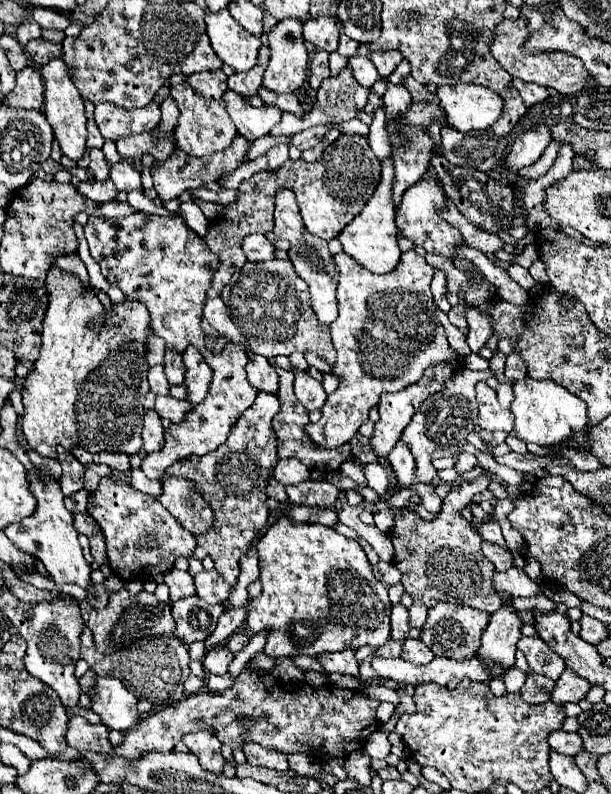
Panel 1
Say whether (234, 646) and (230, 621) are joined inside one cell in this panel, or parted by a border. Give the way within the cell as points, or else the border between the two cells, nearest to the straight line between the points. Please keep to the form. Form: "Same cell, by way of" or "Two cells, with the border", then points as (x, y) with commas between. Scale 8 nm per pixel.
Two cells, with the border (223, 644), (224, 641), (226, 641), (226, 639), (229, 639), (236, 631), (243, 630)

